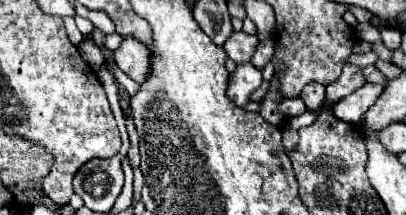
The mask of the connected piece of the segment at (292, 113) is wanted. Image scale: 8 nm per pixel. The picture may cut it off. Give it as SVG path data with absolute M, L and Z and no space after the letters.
M292 97L292 99L284 99L280 103L280 113L284 113L286 117L296 117L302 115L306 111L306 105L300 97Z

